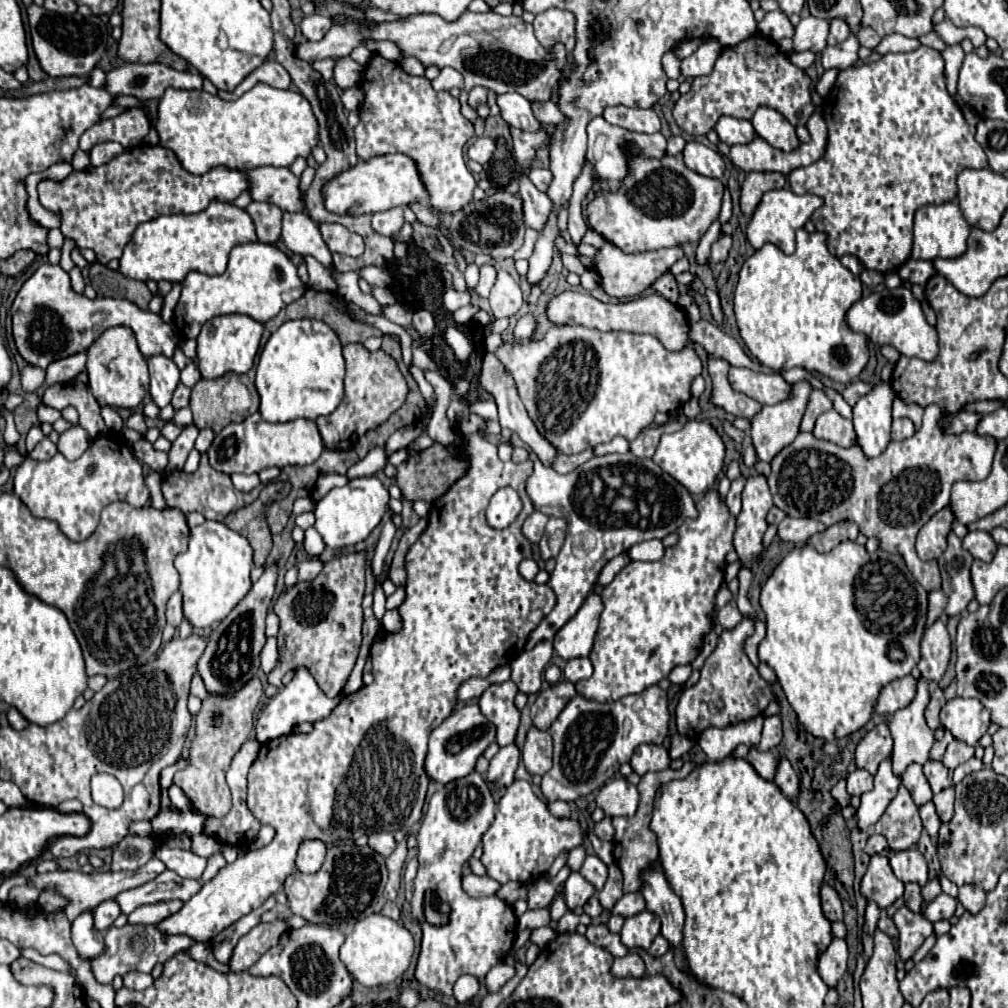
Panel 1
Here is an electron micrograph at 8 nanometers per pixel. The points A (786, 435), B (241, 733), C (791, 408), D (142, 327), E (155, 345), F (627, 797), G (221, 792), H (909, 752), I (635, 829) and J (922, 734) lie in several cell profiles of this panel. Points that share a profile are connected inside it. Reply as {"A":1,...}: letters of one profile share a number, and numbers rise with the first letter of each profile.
{"A":1,"B":2,"C":1,"D":3,"E":3,"F":4,"G":2,"H":5,"I":6,"J":5}

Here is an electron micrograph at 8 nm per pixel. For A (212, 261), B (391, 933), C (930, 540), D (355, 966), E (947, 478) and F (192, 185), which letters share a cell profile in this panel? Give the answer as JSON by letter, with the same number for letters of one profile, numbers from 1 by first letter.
{"A":1,"B":2,"C":3,"D":2,"E":4,"F":5}

